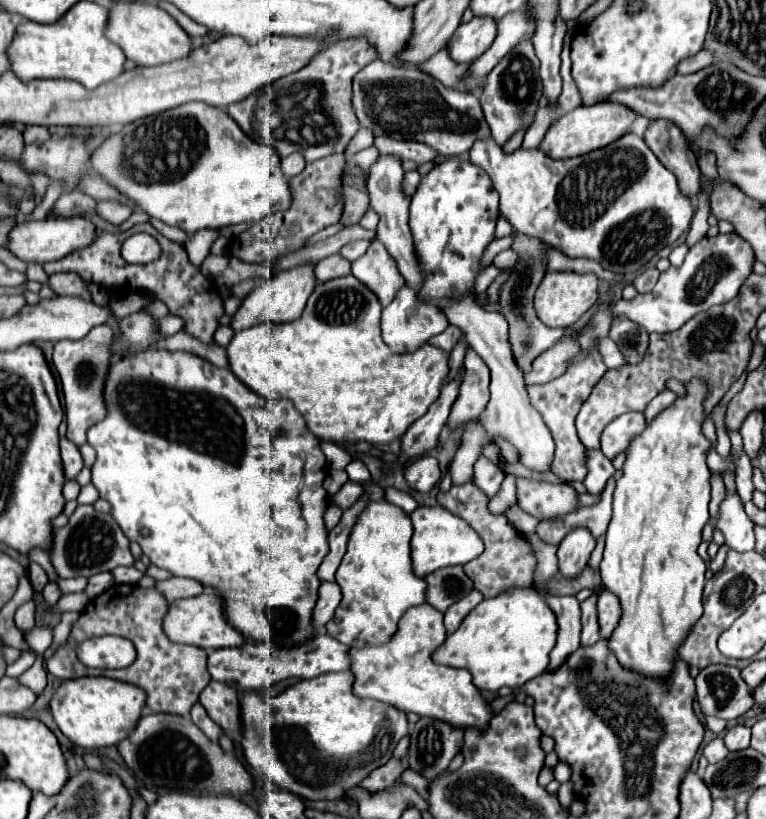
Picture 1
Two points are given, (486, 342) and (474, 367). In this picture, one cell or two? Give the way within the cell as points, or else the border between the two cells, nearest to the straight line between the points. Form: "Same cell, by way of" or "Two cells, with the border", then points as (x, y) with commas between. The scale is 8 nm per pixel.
Two cells, with the border (466, 345), (471, 346), (477, 352), (477, 355), (483, 359), (490, 371), (490, 401), (485, 411), (480, 414), (480, 418)

